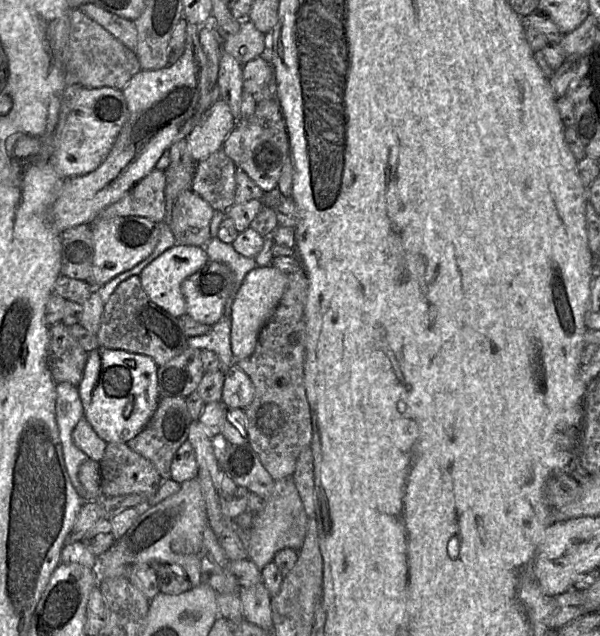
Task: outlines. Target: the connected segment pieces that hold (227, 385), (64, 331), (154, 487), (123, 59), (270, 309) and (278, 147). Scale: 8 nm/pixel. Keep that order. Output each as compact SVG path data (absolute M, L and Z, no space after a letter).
M236 364L225 371L221 402L226 408L244 409L253 400L254 386L250 378Z
M62 322L50 326L47 366L56 384L69 382L78 386L87 360L86 350Z
M107 443L99 466L101 496L143 494L150 497L155 495L162 483L154 465L126 443Z
M69 9L65 15L49 23L47 39L54 60L63 70L68 84L122 90L132 76L141 70L132 50L79 9Z
M273 265L255 267L244 278L231 306L230 344L234 362L251 356L260 330L279 304L288 284L288 274Z
M267 97L257 102L250 117L237 120L222 150L264 192L276 188L283 164L289 156L289 138L278 101L274 97Z

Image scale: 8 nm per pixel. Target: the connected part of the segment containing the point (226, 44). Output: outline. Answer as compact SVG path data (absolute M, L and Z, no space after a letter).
M250 20L240 21L239 31L225 37L221 42L221 49L244 65L263 53L267 47L268 36L257 30Z

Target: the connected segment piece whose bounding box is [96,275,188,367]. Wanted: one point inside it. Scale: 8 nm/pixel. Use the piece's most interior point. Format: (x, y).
(130, 321)

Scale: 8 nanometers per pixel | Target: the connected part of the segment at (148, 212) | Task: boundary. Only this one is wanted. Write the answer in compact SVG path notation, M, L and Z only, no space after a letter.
M152 169L119 201L109 205L97 220L140 216L155 223L165 220L165 173Z

